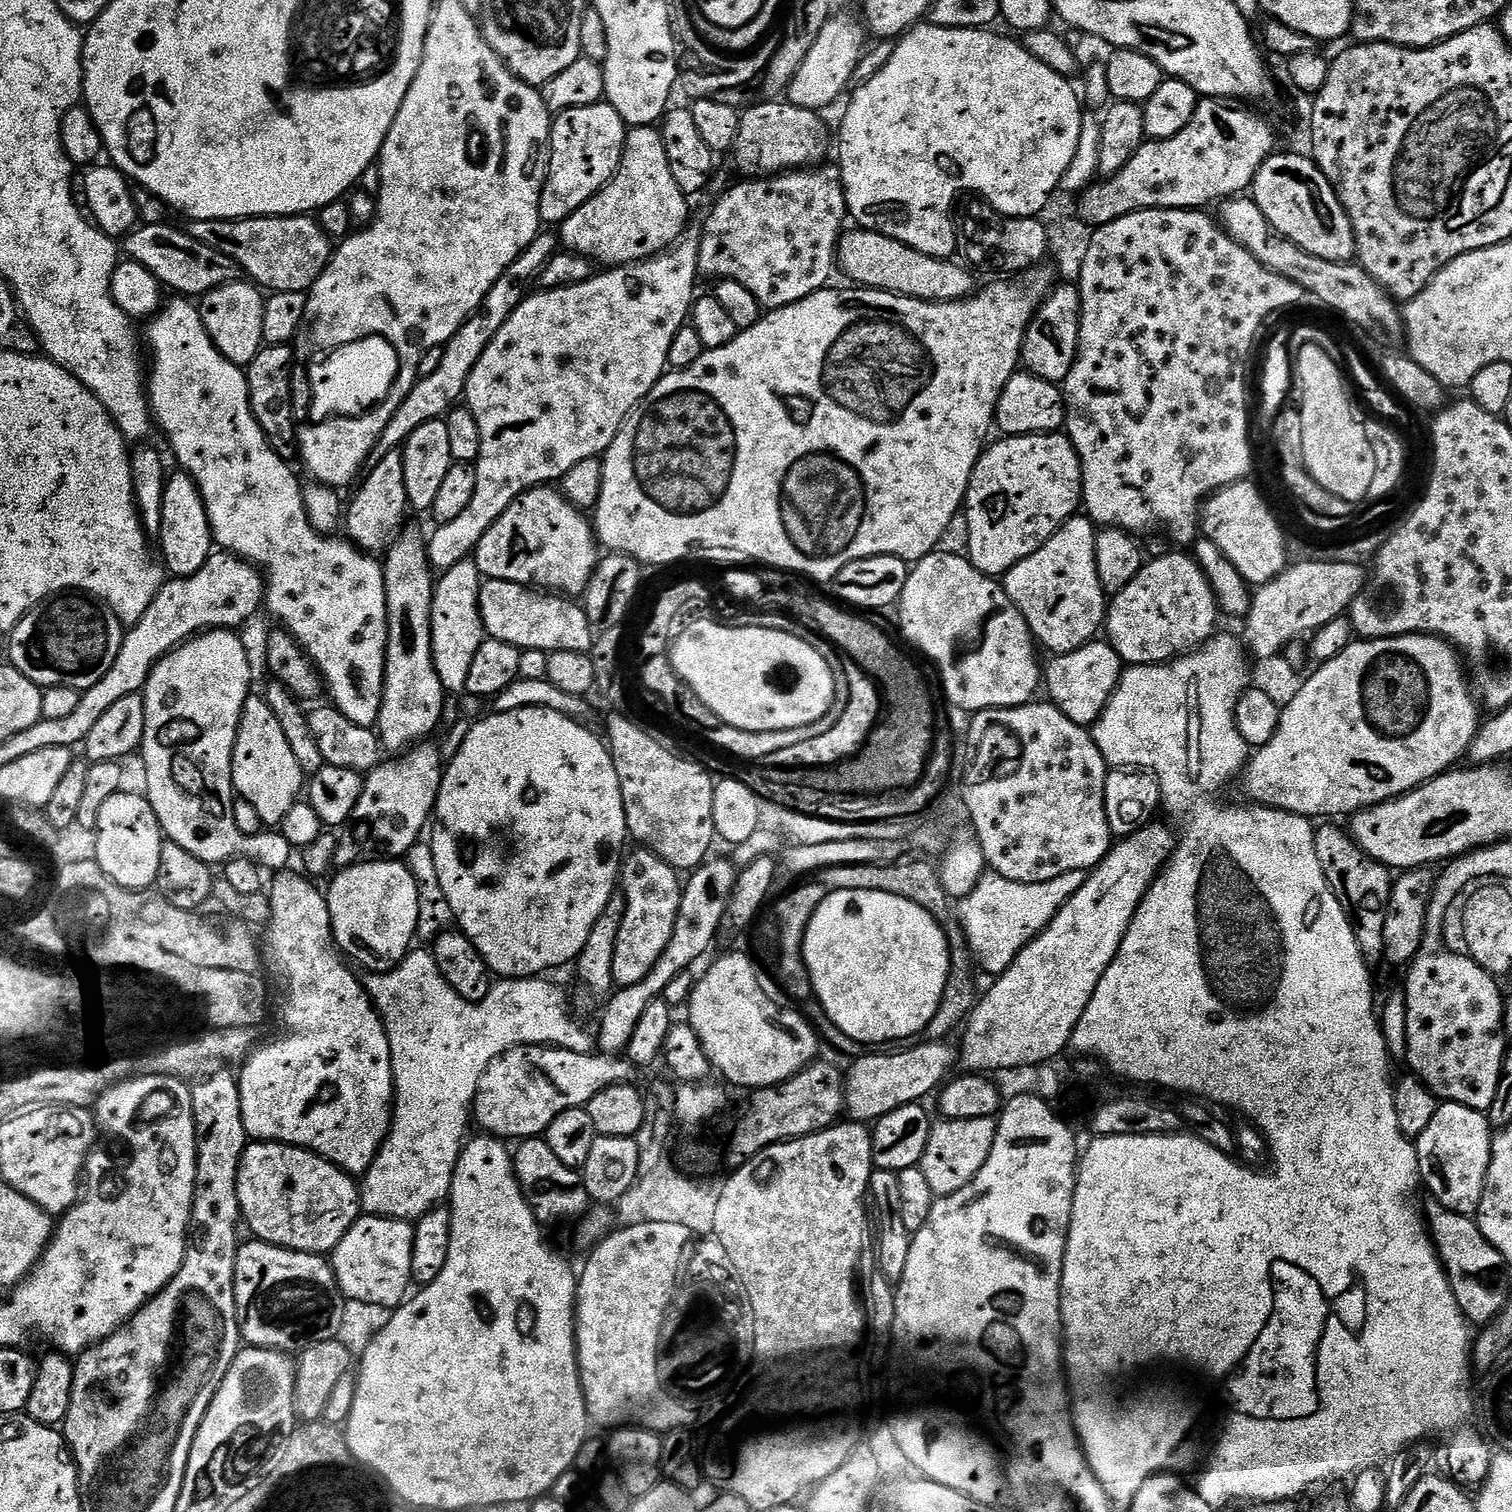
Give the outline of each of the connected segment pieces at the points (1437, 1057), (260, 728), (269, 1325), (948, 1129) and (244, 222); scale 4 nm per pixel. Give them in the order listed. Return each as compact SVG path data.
M1439 882L1433 883L1433 890L1431 900L1427 906L1426 930L1423 936L1423 946L1420 948L1418 955L1409 965L1408 978L1406 986L1403 985L1402 991L1406 998L1406 1032L1408 1034L1408 1054L1406 1057L1406 1064L1409 1064L1411 1075L1417 1078L1429 1088L1435 1096L1441 1101L1450 1104L1461 1104L1467 1108L1473 1108L1479 1112L1487 1113L1494 1106L1494 1098L1498 1094L1500 1086L1500 1078L1504 1074L1504 1058L1509 1051L1508 1040L1509 1037L1505 1031L1505 1003L1506 996L1500 993L1500 988L1497 979L1491 972L1486 971L1476 960L1471 956L1458 955L1455 952L1446 949L1443 936L1444 920L1446 919L1446 911L1449 907L1449 901L1446 896L1448 888L1441 887Z
M249 695L248 701L244 703L244 714L240 718L240 728L236 731L236 745L232 751L232 787L238 793L239 799L250 802L250 806L258 810L261 825L280 826L291 808L301 799L302 789L306 784L306 773L300 767L298 758L294 756L294 750L286 734L282 732L274 710L270 710L267 699L263 695L256 695Z
M255 1238L249 1241L249 1244L241 1243L236 1250L236 1319L240 1322L243 1343L253 1344L256 1350L288 1347L303 1350L311 1344L333 1339L341 1320L342 1293L331 1263L314 1252L293 1252L291 1248L280 1248Z
M991 1116L986 1118L970 1118L969 1120L941 1119L932 1129L932 1137L928 1143L919 1168L926 1174L933 1193L937 1197L950 1195L950 1170L956 1174L958 1182L969 1182L982 1170L986 1158L990 1158L990 1150L996 1141L997 1121Z
M308 214L191 221L188 231L199 241L231 257L259 287L272 292L311 291L332 257L331 237L319 221Z

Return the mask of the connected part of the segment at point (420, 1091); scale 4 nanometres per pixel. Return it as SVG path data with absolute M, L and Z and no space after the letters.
M412 950L407 953L397 963L395 968L389 968L386 972L372 972L363 977L362 983L368 989L368 995L372 997L372 1003L376 1005L376 1010L380 1014L380 1019L384 1022L384 1028L388 1031L390 1038L390 1050L392 1051L392 1079L394 1081L394 1115L392 1126L384 1143L380 1146L380 1151L376 1154L376 1161L368 1167L368 1171L362 1177L360 1189L360 1207L369 1216L387 1216L390 1220L415 1221L424 1216L431 1208L437 1207L440 1200L449 1195L452 1191L452 1179L456 1173L456 1164L460 1160L460 1153L466 1143L464 1131L470 1124L470 1113L472 1101L476 1099L476 1091L480 1085L480 1079L484 1073L480 1068L480 1028L500 1028L500 1002L494 1000L494 996L486 994L475 1004L472 1000L467 1000L467 995L461 994L457 989L451 988L447 978L442 974L439 962L432 955L431 951L416 952Z

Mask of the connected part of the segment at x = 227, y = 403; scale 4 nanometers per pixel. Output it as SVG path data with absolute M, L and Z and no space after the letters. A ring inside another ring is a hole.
M176 298L154 322L152 348L156 351L156 373L150 376L151 411L168 431L168 440L180 459L179 467L200 487L215 543L233 554L243 554L249 561L257 560L272 567L272 584L280 595L280 616L288 623L287 631L314 661L327 687L328 684L332 687L335 707L358 726L372 728L380 719L380 703L384 701L384 663L388 660L388 594L383 567L367 560L364 557L367 555L351 539L332 540L336 538L318 534L308 523L308 514L299 503L280 508L279 498L272 496L272 487L292 484L296 476L289 461L268 441L252 413L245 369L239 364L231 364L216 348L204 329L199 307L191 299ZM331 568L336 571L333 584L328 581Z

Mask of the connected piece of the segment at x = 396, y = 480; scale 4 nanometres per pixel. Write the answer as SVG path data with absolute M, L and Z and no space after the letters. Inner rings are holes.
M403 451L388 452L382 459L371 465L372 473L363 477L364 485L356 492L352 505L346 508L347 535L361 549L383 549L393 539L396 527L404 518L404 511L409 511L406 474L404 473Z

